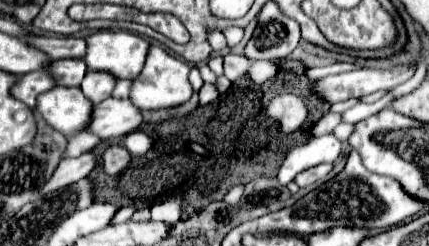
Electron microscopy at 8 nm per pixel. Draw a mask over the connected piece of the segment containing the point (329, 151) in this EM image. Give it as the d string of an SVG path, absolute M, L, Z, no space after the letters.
M333 133L315 137L305 145L293 147L287 153L287 157L285 157L285 161L279 169L277 179L279 179L281 185L287 185L301 171L305 171L309 167L315 167L315 165L321 165L321 163L335 163L341 153L343 153L343 141L339 141Z

